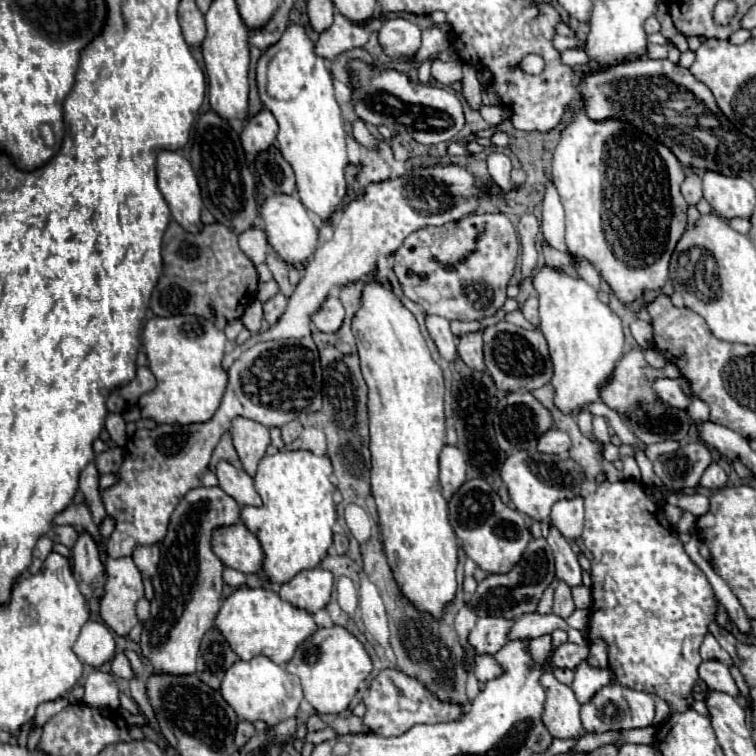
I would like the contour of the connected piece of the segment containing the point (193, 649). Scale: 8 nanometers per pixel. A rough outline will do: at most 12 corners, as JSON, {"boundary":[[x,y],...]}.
{"boundary":[[193,488],[161,542],[141,652],[193,674],[223,594],[213,530],[241,506]]}

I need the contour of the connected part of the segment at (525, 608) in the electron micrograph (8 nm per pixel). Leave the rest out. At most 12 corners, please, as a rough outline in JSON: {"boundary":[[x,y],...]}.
{"boundary":[[533,538],[507,574],[479,582],[477,616],[535,612],[555,580],[553,550]]}

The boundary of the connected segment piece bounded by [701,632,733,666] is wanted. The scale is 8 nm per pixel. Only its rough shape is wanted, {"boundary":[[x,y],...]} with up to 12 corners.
{"boundary":[[705,634],[701,644],[703,660],[733,664],[731,656],[717,644],[715,636]]}

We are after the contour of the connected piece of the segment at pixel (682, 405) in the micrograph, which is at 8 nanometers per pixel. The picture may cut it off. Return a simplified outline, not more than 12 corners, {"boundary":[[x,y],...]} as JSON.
{"boundary":[[657,378],[653,390],[659,402],[689,410],[691,400],[681,378]]}

